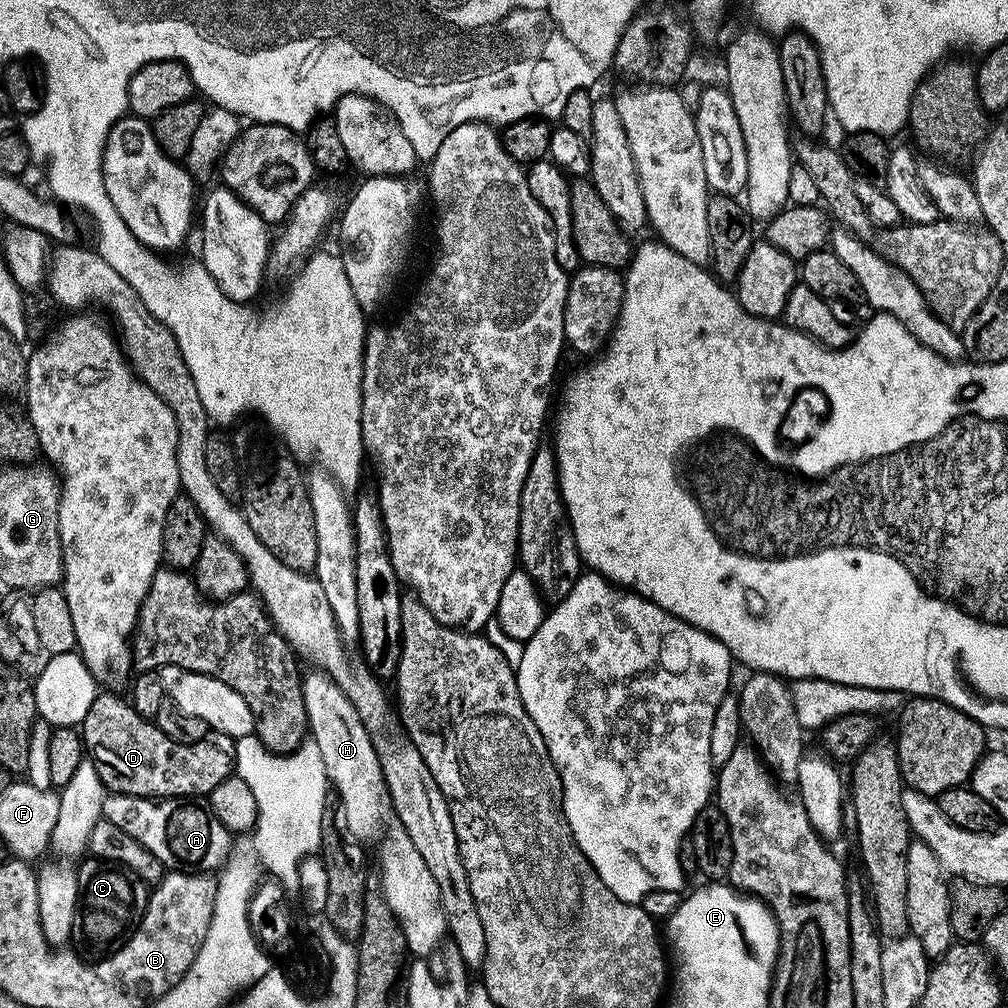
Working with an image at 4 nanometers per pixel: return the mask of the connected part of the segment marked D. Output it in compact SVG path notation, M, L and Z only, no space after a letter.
M112 690L97 691L90 702L90 710L86 710L82 725L87 755L109 793L121 792L149 798L204 798L211 794L218 782L233 775L236 767L236 740L233 737L208 730L201 740L193 744L175 744L168 740L167 734L159 728L159 723L143 720L127 699L119 700L116 696L119 695Z

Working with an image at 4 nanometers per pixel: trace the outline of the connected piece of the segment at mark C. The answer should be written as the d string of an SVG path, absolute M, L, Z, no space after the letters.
M95 858L85 859L84 862L84 865L75 869L77 908L74 910L71 939L89 961L95 962L117 952L129 935L136 931L144 917L144 911L148 908L150 888L125 864Z

